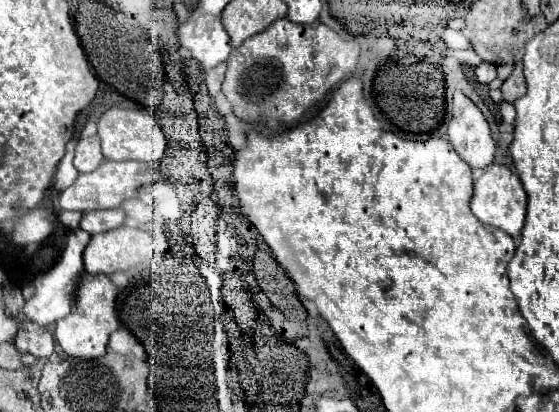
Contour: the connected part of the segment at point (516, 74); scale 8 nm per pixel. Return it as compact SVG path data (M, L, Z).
M522 61L515 65L513 74L503 82L501 92L503 92L503 100L505 100L505 102L515 102L517 98L521 98L521 96L527 92L527 84L525 84L525 76L523 76Z

